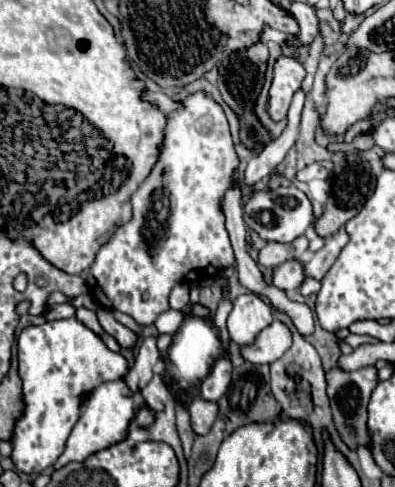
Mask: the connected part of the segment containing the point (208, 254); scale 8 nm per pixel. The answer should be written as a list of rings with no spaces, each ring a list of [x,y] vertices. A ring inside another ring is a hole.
[[[197,91],[179,101],[179,109],[167,113],[165,119],[159,159],[149,177],[131,195],[131,221],[117,227],[89,269],[105,293],[105,297],[93,299],[101,307],[131,315],[141,327],[153,325],[157,315],[169,309],[167,297],[177,283],[211,279],[223,267],[235,263],[233,247],[225,231],[225,217],[217,205],[229,187],[233,169],[239,165],[223,107],[209,93]],[[163,193],[171,197],[165,237],[157,251],[143,251],[141,227],[147,221],[149,201]]]

